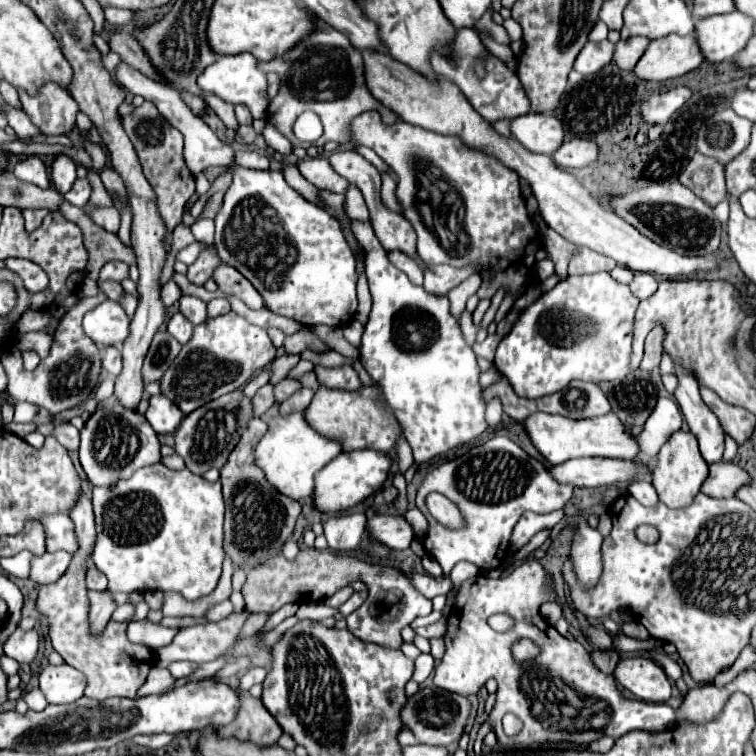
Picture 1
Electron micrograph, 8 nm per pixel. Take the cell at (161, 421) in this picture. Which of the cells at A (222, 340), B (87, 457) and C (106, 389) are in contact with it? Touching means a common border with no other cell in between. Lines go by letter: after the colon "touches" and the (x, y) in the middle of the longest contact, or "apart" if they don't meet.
A: touches (174, 402)
B: touches (150, 424)
C: apart

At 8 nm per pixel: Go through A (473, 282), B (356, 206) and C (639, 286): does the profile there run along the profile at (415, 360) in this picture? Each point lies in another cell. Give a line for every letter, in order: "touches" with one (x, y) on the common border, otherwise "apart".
A: touches (450, 311)
B: touches (359, 220)
C: apart

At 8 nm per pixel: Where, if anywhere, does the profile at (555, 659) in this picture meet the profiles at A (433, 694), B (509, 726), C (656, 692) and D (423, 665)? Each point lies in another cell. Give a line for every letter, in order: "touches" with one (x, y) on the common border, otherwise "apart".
A: touches (449, 690)
B: touches (520, 720)
C: touches (647, 701)
D: touches (434, 668)

